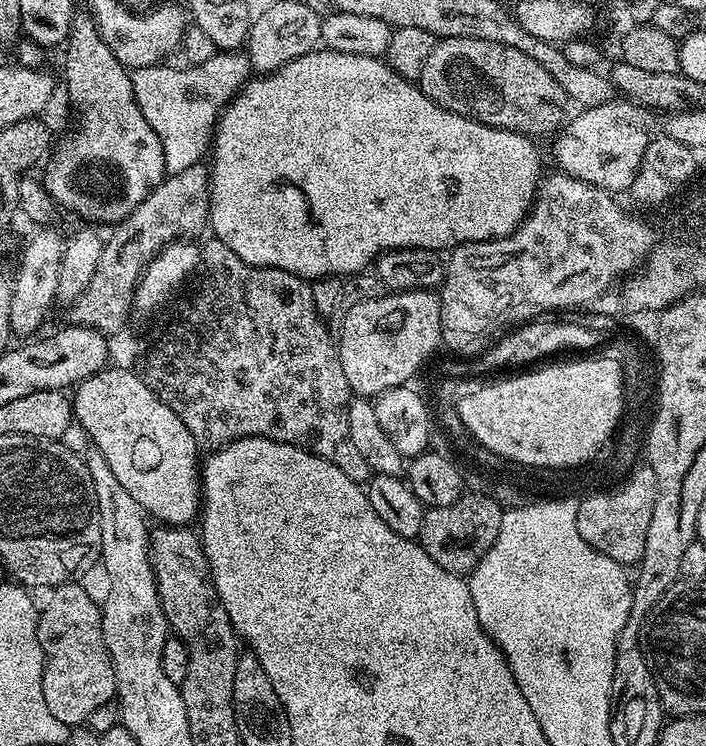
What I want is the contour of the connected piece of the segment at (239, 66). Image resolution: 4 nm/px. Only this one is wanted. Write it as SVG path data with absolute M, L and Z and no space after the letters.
M243 51L223 52L204 64L167 68L159 62L132 72L136 104L146 122L158 134L164 151L164 167L169 173L181 172L199 163L204 147L209 147L220 113L236 99L250 76L250 65Z

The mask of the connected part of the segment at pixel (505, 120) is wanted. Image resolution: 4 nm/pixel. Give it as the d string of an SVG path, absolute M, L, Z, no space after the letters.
M469 36L437 39L420 66L418 87L442 110L477 120L487 128L523 132L529 138L559 129L565 119L564 87L530 54Z

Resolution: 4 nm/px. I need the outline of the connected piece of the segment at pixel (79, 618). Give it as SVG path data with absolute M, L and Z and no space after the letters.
M78 582L31 589L36 601L38 642L44 656L42 696L50 714L69 728L85 723L116 693L113 662L101 630L101 609Z

